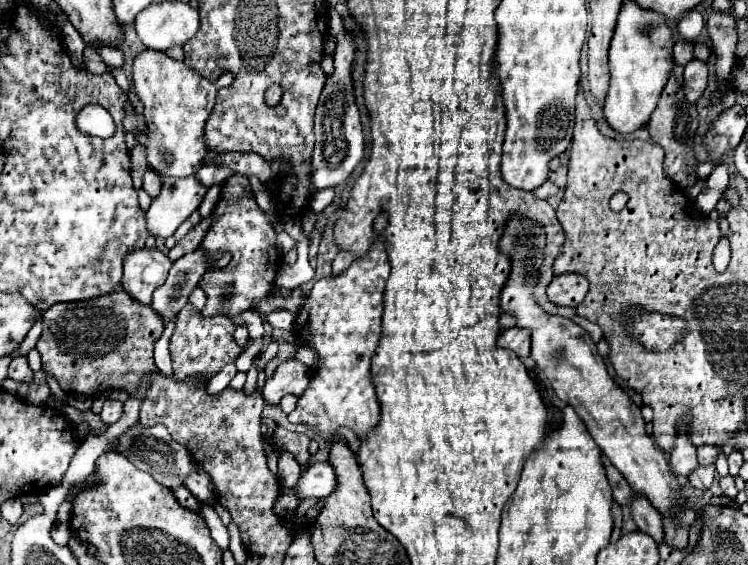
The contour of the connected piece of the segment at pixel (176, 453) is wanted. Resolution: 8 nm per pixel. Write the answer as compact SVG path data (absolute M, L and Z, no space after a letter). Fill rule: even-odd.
M133 425L131 429L127 429L127 433L119 441L123 447L123 455L131 459L135 467L139 467L141 471L147 471L157 483L163 483L165 487L183 485L183 479L195 467L191 453L183 445L179 445L163 425L155 425L155 427Z

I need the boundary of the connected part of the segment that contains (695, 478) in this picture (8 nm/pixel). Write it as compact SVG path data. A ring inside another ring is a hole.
M707 465L707 467L697 467L691 475L689 475L689 483L699 489L699 491L707 491L713 483L715 477L715 465Z

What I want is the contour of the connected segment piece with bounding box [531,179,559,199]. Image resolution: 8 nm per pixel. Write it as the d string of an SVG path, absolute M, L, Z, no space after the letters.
M547 179L547 181L545 181L541 187L539 187L539 189L531 191L531 193L533 193L533 195L537 195L539 199L547 199L549 195L555 195L557 191L559 191L559 187L557 187L553 181L549 181L549 179Z

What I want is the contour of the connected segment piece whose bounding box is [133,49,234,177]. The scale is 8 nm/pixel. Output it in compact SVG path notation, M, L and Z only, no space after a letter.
M145 49L133 59L133 87L145 109L143 115L145 115L147 127L149 127L147 161L153 171L157 171L159 175L167 175L167 177L187 177L187 175L193 175L203 165L201 161L207 153L207 147L203 141L203 127L205 127L207 115L211 113L211 107L215 105L217 91L231 85L233 79L232 73L224 73L215 83L211 83L211 81L203 79L199 73L187 69L185 63L171 59L163 51Z

